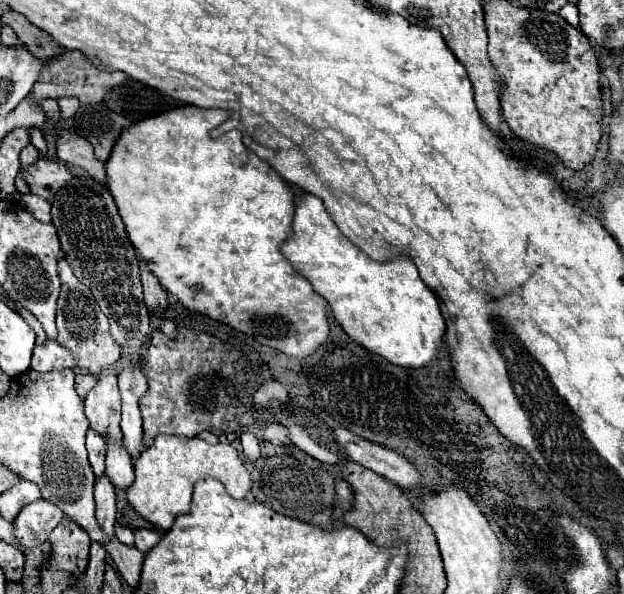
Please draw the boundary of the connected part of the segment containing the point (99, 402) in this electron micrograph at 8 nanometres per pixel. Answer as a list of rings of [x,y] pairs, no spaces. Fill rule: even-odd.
[[[107,373],[98,379],[97,384],[85,397],[85,415],[89,425],[105,439],[119,441],[121,439],[121,399],[117,376]]]

